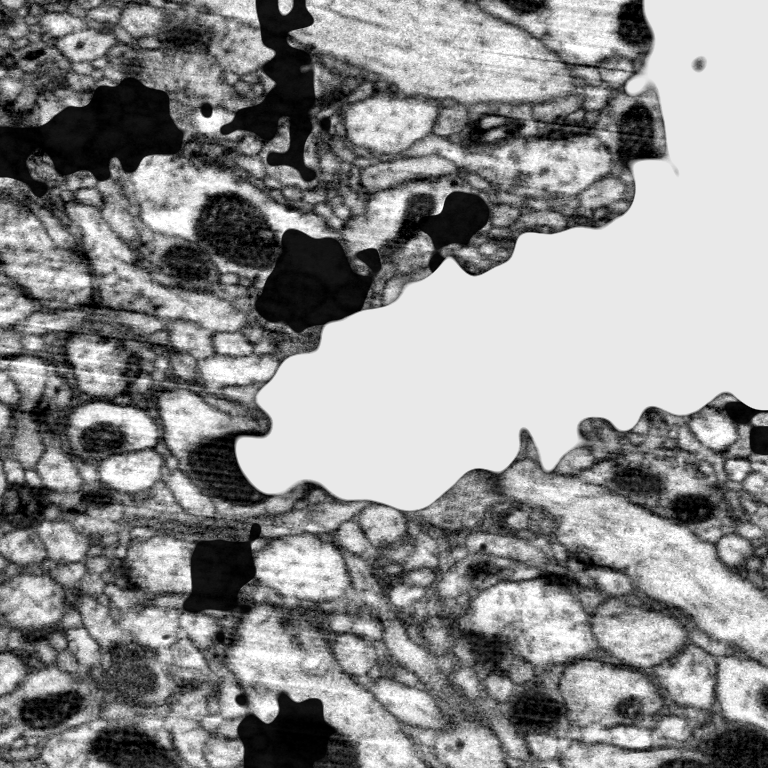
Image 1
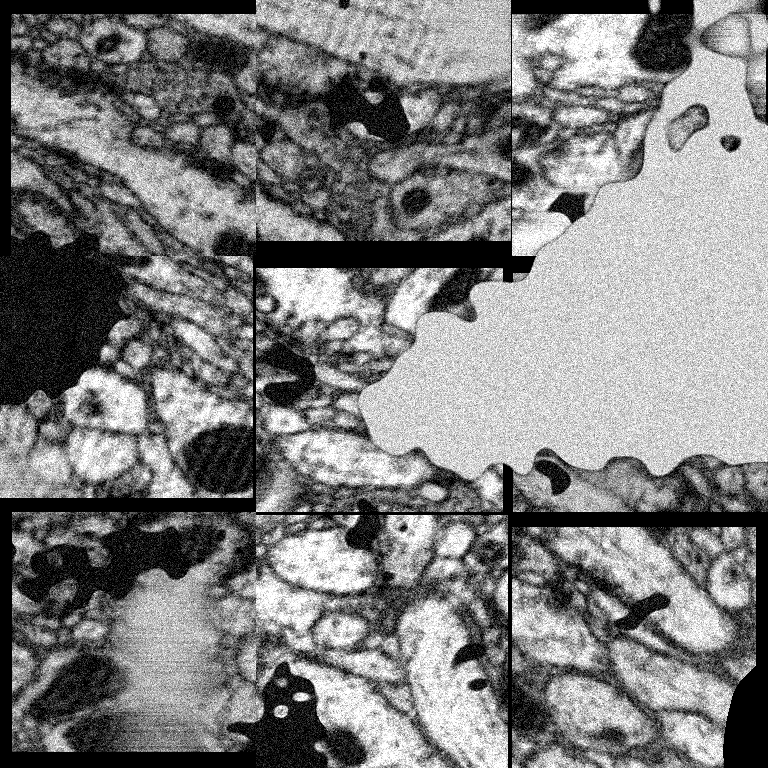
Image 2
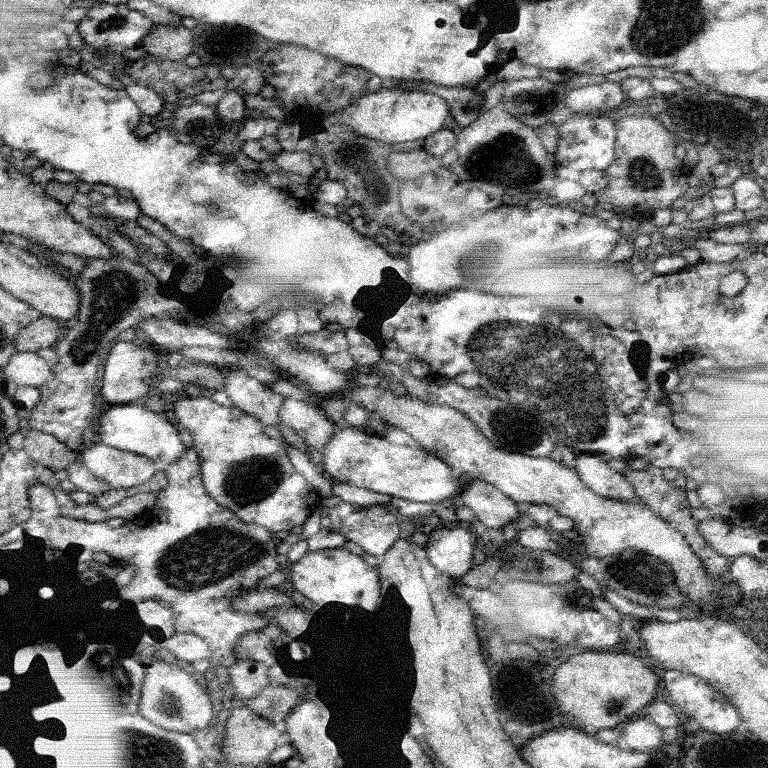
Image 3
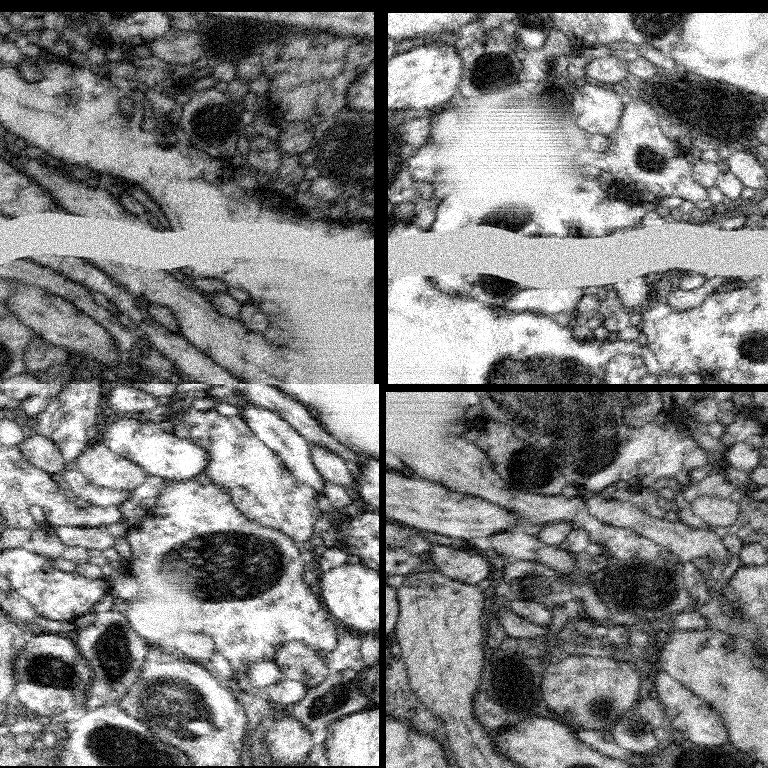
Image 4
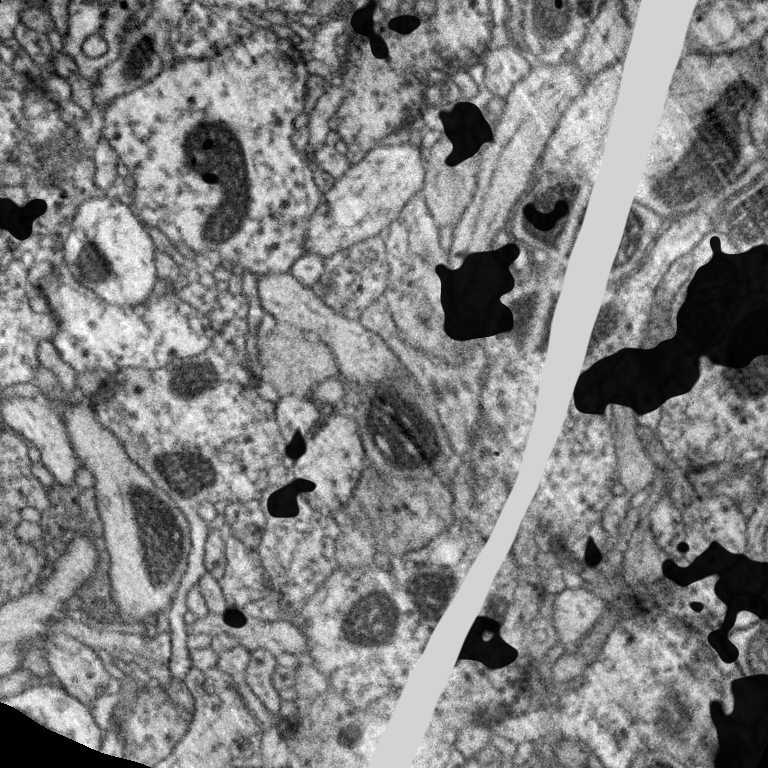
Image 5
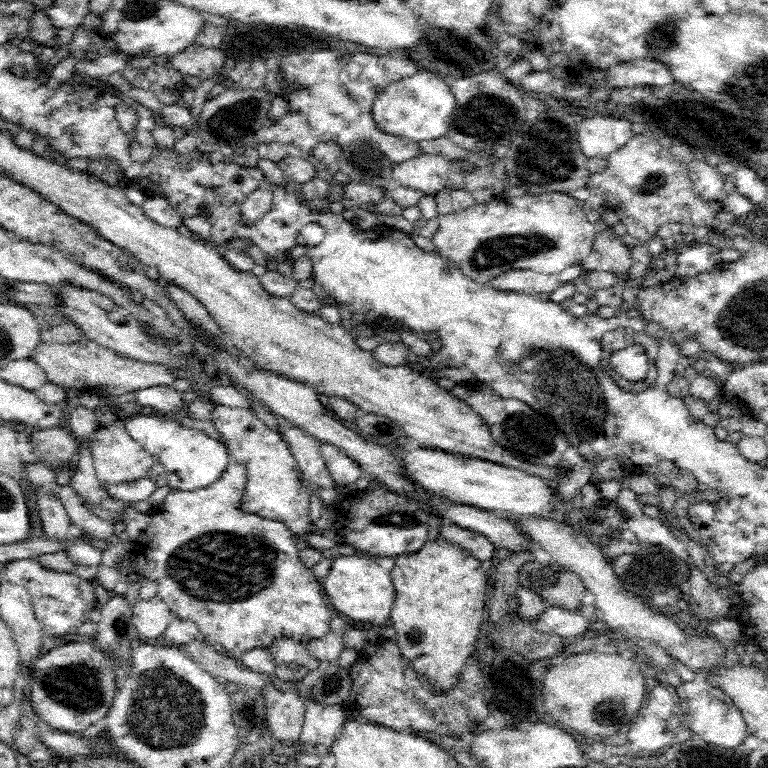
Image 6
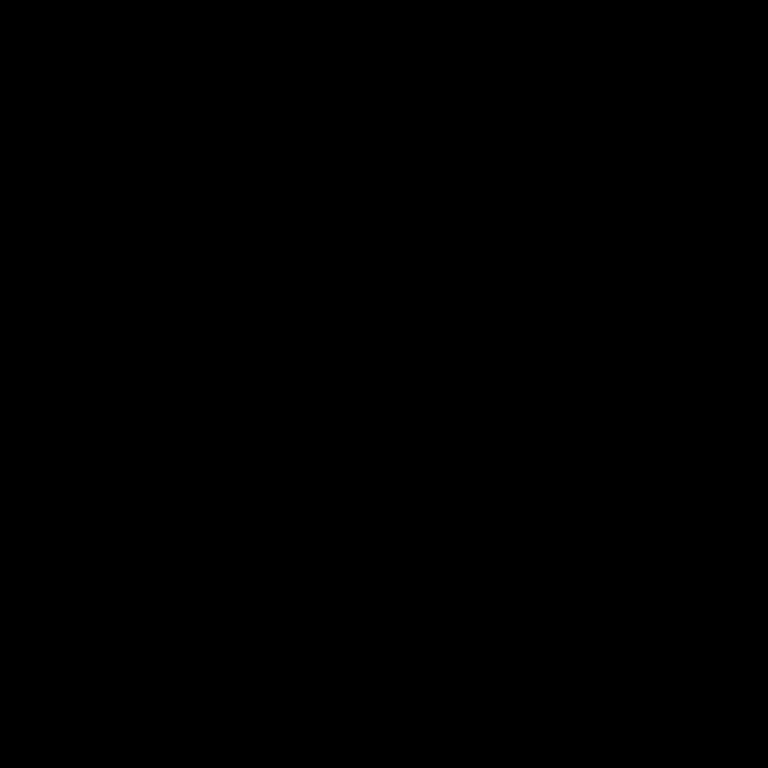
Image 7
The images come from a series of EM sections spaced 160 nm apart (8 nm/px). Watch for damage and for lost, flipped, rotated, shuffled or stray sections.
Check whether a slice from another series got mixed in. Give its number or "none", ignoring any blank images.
5

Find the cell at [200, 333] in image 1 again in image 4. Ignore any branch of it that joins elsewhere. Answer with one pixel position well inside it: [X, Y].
[271, 429]

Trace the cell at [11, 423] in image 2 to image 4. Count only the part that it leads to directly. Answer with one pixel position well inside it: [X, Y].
[46, 456]

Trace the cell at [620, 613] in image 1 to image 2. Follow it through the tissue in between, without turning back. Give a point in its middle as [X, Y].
[655, 682]

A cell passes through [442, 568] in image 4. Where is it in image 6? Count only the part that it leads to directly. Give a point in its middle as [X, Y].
[481, 547]

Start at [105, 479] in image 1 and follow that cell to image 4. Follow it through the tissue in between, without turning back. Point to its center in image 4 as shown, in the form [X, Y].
[104, 469]

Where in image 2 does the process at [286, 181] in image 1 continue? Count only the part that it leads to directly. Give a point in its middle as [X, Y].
[286, 159]

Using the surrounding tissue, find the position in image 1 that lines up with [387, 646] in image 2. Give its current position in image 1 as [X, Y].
[386, 666]

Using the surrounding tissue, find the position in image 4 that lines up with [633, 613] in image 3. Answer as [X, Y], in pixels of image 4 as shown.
[625, 621]

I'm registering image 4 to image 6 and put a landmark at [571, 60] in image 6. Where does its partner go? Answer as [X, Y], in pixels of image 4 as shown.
[574, 28]

